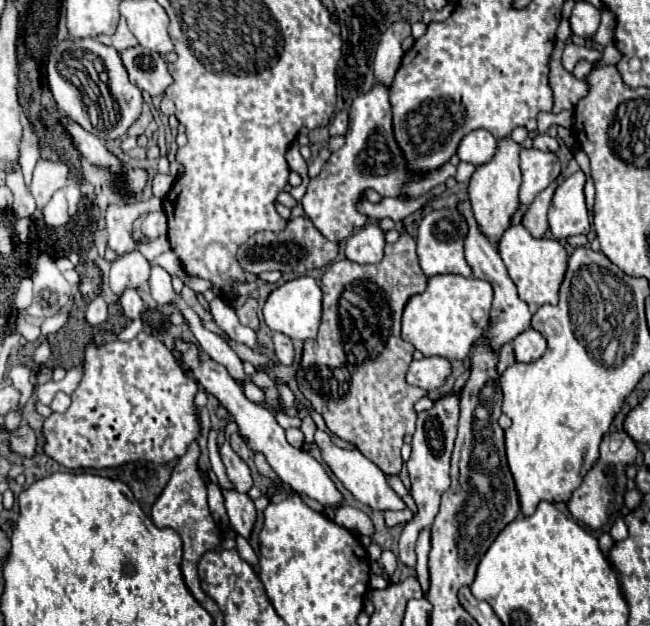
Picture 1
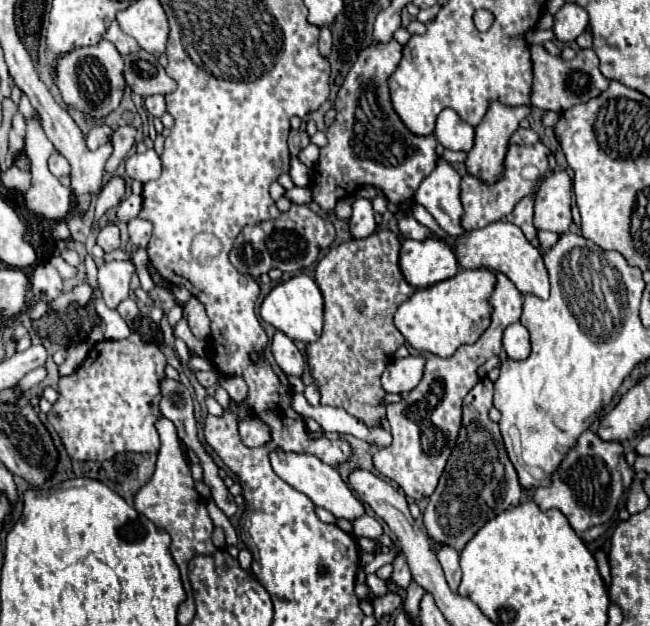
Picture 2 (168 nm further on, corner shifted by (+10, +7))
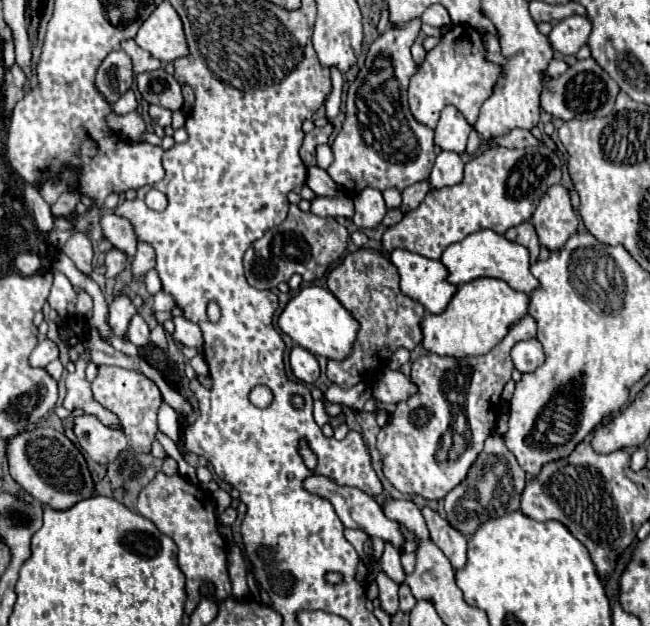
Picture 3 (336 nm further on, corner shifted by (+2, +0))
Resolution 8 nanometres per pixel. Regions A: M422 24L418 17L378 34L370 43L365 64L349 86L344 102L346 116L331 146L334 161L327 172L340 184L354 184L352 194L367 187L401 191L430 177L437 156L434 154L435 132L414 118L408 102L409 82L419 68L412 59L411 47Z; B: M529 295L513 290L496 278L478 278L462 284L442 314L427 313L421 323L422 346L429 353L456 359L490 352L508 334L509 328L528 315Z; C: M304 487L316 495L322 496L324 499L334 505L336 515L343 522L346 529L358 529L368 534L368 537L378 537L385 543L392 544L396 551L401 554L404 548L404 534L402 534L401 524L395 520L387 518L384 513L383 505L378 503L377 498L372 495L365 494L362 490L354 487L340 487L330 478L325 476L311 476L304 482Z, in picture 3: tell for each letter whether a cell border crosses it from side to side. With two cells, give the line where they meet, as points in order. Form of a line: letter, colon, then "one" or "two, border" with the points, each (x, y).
A: one
B: one
C: one

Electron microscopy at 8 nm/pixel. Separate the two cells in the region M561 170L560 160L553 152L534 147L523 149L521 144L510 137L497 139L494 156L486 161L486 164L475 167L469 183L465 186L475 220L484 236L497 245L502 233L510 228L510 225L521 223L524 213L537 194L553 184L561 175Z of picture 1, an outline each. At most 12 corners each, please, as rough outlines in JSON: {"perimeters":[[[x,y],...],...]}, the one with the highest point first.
{"perimeters":[[[497,139],[465,186],[495,245],[519,210],[521,144]],[[531,147],[520,151],[521,223],[539,192],[561,175],[553,152]]]}

